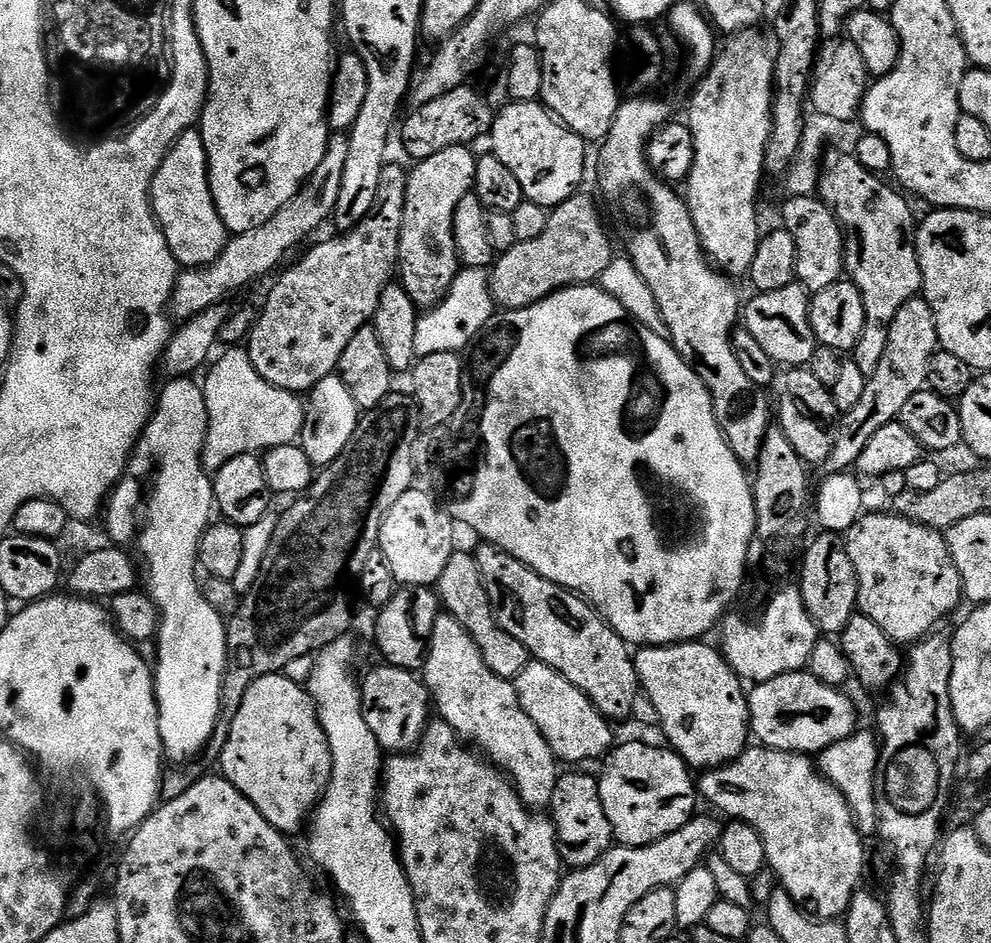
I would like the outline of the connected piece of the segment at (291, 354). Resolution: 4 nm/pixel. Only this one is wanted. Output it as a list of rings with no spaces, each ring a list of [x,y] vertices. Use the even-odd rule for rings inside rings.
[[[392,162],[385,163],[370,214],[366,214],[358,226],[343,233],[339,237],[340,244],[331,244],[328,240],[321,244],[313,243],[313,248],[269,290],[264,309],[259,309],[256,325],[246,341],[250,362],[263,380],[287,392],[307,394],[318,382],[322,382],[322,378],[333,375],[339,369],[342,354],[346,346],[350,346],[350,338],[354,338],[358,330],[371,325],[378,310],[378,298],[382,298],[382,290],[397,271],[407,185],[408,172]]]

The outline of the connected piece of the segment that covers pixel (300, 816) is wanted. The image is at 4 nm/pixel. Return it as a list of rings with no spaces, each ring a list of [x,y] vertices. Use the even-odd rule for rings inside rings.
[[[283,674],[252,681],[242,698],[242,706],[228,724],[226,746],[218,767],[224,779],[229,780],[260,811],[270,826],[285,834],[293,834],[303,824],[305,827],[332,777],[332,755],[307,687],[295,684]]]

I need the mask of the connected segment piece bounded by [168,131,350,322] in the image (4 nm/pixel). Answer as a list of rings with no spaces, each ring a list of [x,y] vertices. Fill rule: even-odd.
[[[333,131],[328,137],[326,154],[322,154],[322,162],[318,162],[314,174],[310,174],[298,194],[294,194],[294,198],[290,198],[290,202],[286,202],[286,206],[282,206],[270,222],[254,230],[229,235],[228,244],[216,261],[200,268],[184,268],[177,275],[176,285],[168,300],[168,312],[180,322],[194,318],[194,314],[202,314],[202,310],[227,301],[227,296],[242,291],[247,284],[270,275],[303,240],[311,241],[311,236],[324,223],[327,225],[331,221],[334,206],[338,206],[338,193],[342,190],[342,173],[346,170],[346,153],[349,150],[347,135]]]

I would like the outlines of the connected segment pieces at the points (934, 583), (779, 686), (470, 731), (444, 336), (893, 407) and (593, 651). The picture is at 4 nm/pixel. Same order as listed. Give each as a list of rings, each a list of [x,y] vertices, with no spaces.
[[[891,510],[870,512],[861,515],[846,534],[858,582],[856,602],[859,611],[878,622],[893,644],[911,646],[962,604],[960,575],[943,531],[902,518]]]
[[[805,670],[802,672],[791,672],[786,674],[783,678],[778,680],[771,680],[769,684],[755,685],[756,700],[760,703],[760,712],[753,711],[750,716],[750,732],[753,737],[756,736],[761,745],[766,748],[777,748],[783,752],[798,752],[801,754],[819,754],[822,750],[826,750],[826,746],[830,746],[834,742],[842,742],[842,738],[851,736],[853,732],[857,731],[858,724],[856,724],[856,708],[852,705],[852,700],[848,696],[843,696],[843,691],[840,688],[831,688],[830,685],[824,684],[818,678],[814,678],[812,673]]]
[[[442,614],[434,622],[434,634],[428,644],[428,658],[424,662],[422,679],[435,711],[436,708],[440,711],[437,712],[439,719],[448,723],[461,741],[479,749],[511,781],[520,799],[529,809],[547,809],[552,803],[554,786],[558,779],[556,755],[550,750],[546,738],[542,738],[538,726],[530,722],[530,714],[520,708],[515,683],[498,678],[498,674],[494,674],[490,666],[482,662],[482,654],[478,646],[474,646],[474,638],[470,638],[470,634],[466,634],[466,630],[462,630],[460,623],[450,615]]]
[[[461,267],[452,287],[442,303],[429,308],[416,322],[417,357],[430,354],[463,353],[463,348],[473,343],[485,328],[489,327],[494,315],[492,295],[488,289],[488,272],[482,268]]]
[[[922,298],[906,302],[898,314],[894,314],[894,322],[890,322],[886,350],[878,362],[878,368],[868,376],[862,398],[855,403],[854,410],[839,417],[832,449],[822,465],[825,473],[848,472],[855,465],[858,454],[862,454],[866,442],[870,442],[882,426],[893,423],[899,417],[908,399],[914,398],[914,394],[925,387],[928,363],[937,350],[936,323],[930,306]]]
[[[487,542],[479,546],[474,552],[478,574],[482,574],[486,598],[490,598],[492,613],[502,630],[518,638],[535,659],[558,670],[562,678],[578,686],[609,722],[627,721],[632,715],[634,698],[641,695],[642,689],[626,641],[587,600],[542,578],[501,548]]]

